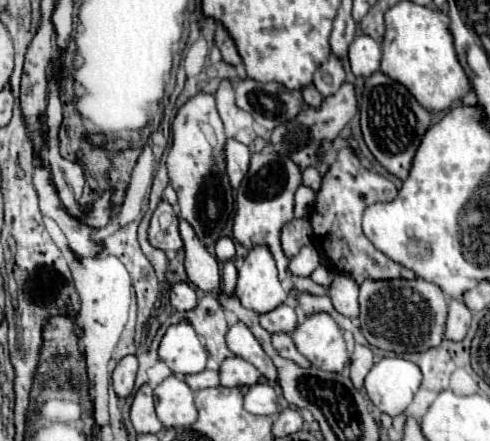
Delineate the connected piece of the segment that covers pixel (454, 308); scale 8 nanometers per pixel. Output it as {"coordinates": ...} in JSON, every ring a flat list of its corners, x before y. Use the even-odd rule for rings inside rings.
{"coordinates":[[449,300,449,316,447,316,447,328,445,338,449,340,463,340,471,324,471,310,467,310,463,300]]}

